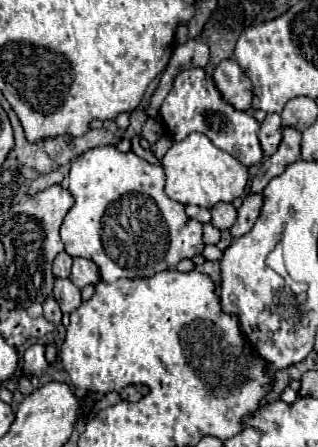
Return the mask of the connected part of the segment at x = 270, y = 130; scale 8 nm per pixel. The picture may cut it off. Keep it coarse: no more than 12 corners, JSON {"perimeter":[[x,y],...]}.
{"perimeter":[[268,114],[258,132],[264,156],[282,140],[282,120]]}

